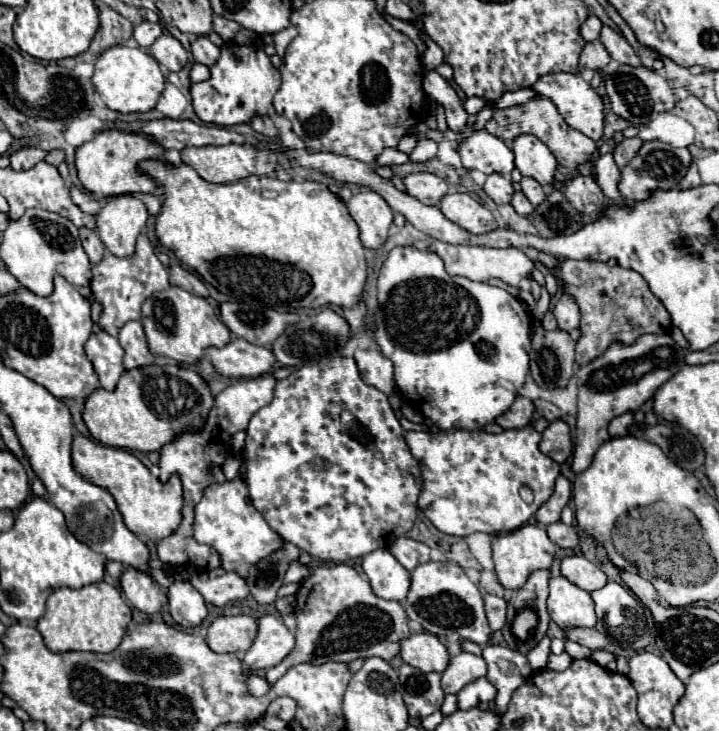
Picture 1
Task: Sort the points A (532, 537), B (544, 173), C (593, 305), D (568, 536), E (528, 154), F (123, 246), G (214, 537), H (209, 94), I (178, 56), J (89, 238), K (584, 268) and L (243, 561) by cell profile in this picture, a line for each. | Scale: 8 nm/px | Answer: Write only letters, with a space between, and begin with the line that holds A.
A
B E
C K
D
F
G L
H
I
J

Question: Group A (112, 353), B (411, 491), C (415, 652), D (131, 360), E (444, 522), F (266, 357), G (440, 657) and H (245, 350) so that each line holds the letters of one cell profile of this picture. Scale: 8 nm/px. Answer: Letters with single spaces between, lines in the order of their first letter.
A
B
C G
D
E
F H

